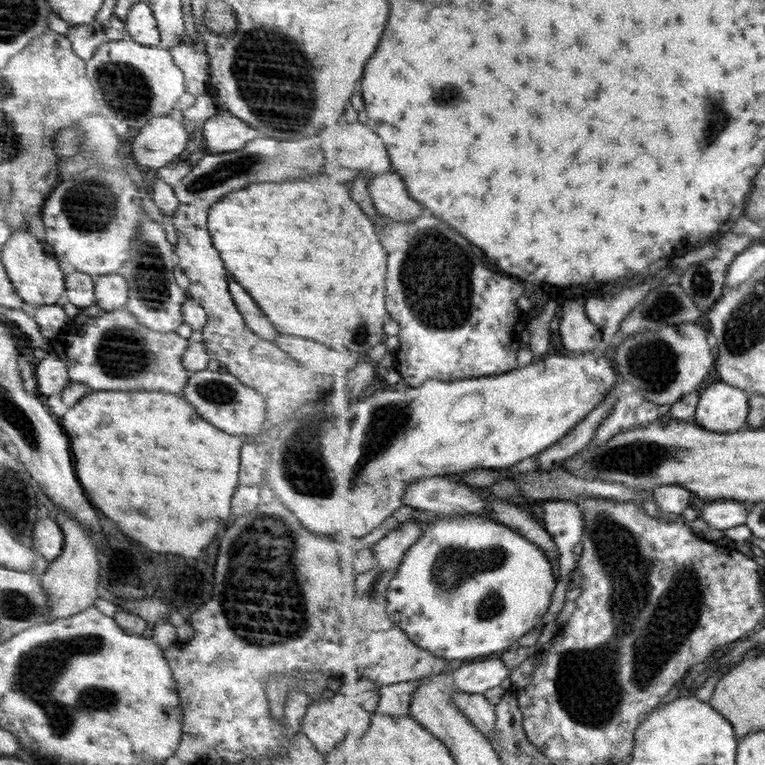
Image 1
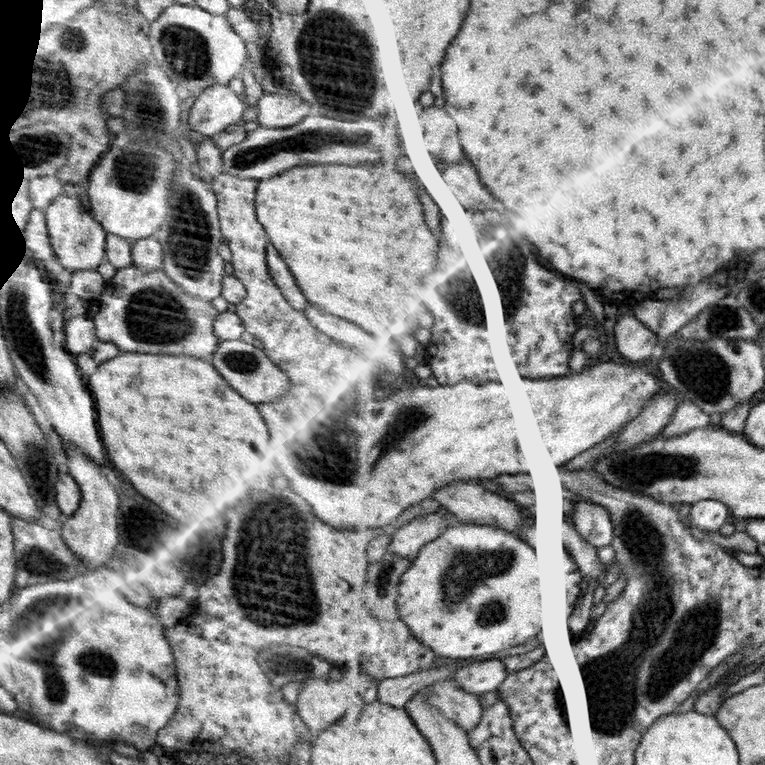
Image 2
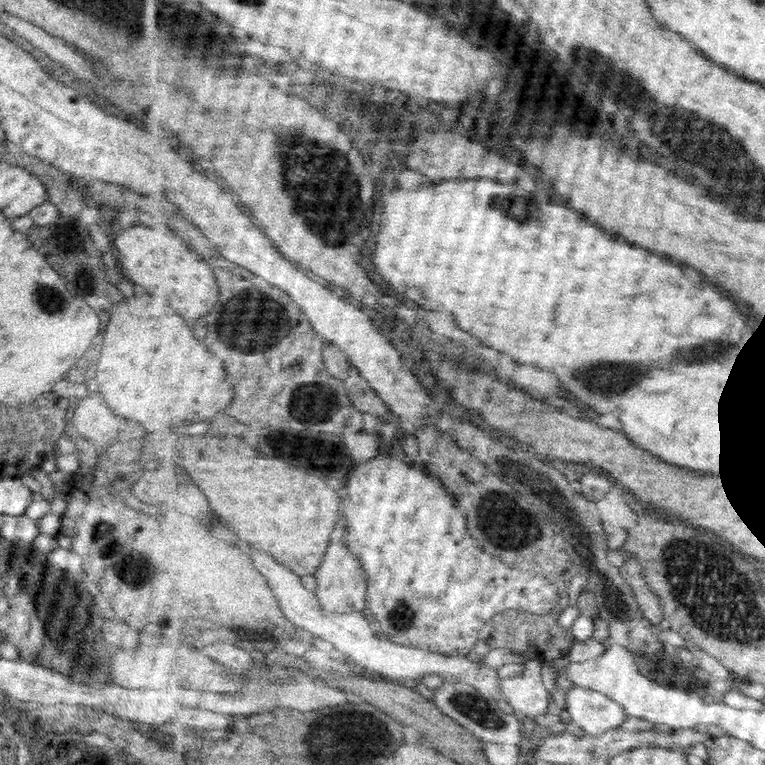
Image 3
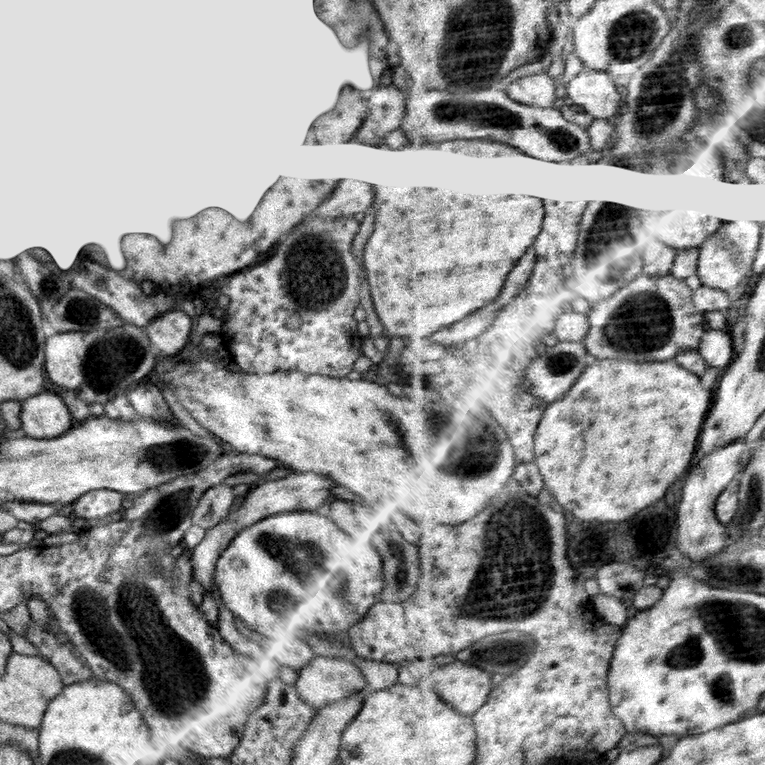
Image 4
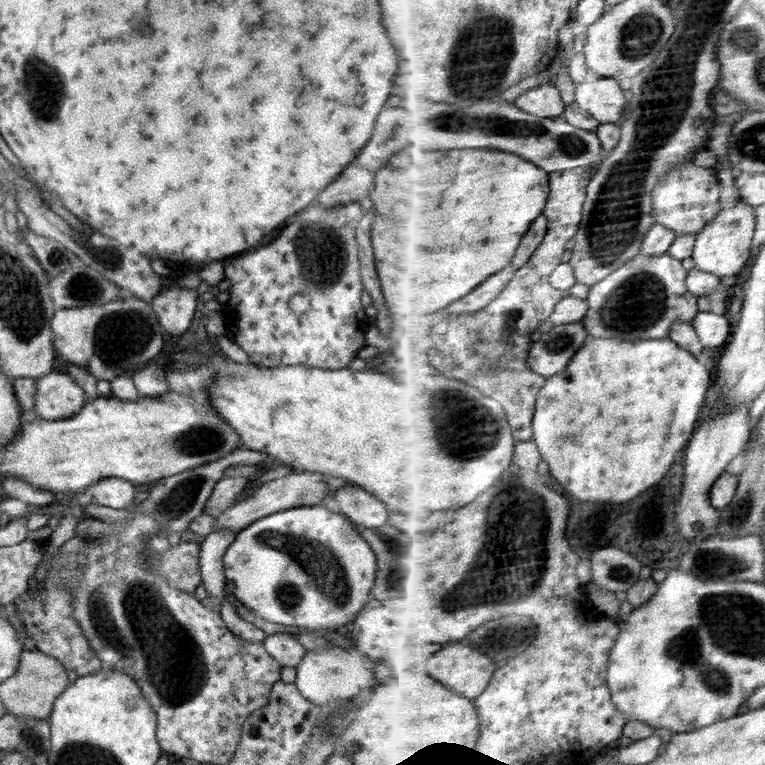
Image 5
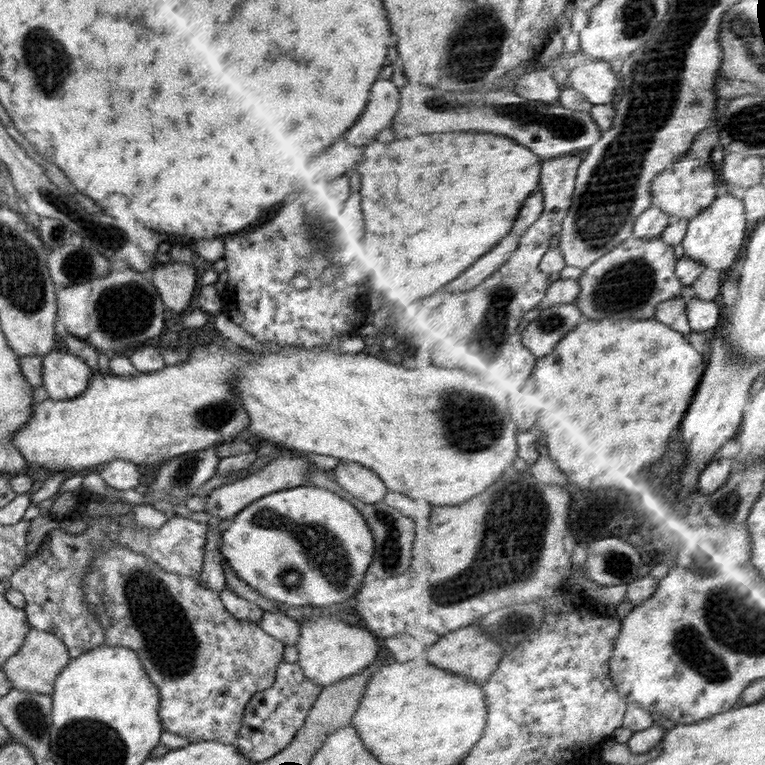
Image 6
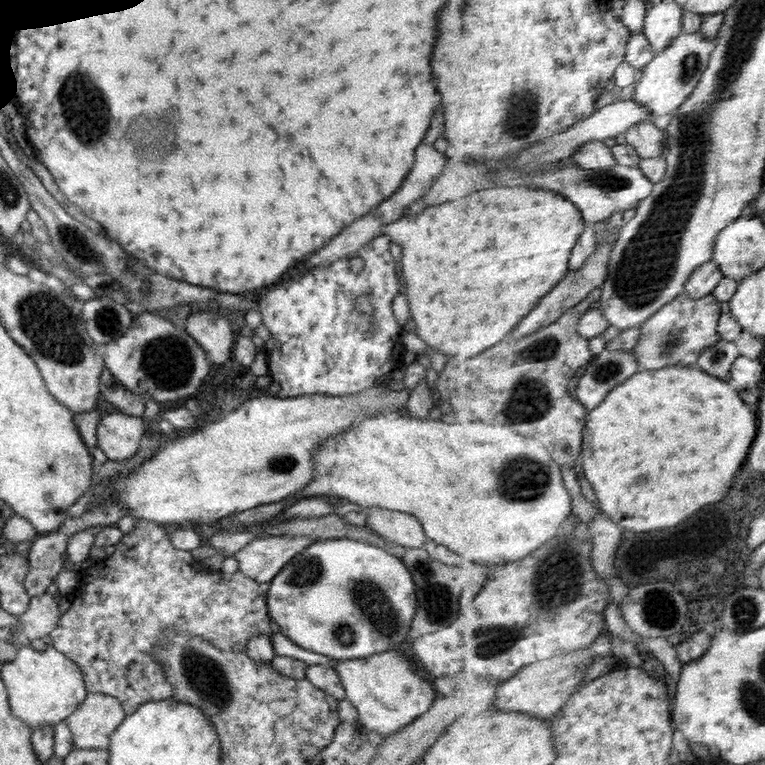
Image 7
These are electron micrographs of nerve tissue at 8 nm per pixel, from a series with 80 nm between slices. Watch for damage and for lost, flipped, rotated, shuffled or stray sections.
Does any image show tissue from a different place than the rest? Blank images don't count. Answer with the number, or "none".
3

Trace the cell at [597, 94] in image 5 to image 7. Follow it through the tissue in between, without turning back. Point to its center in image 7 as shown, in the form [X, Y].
[650, 142]

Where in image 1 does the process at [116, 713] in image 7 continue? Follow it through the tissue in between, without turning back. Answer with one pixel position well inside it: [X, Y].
[750, 696]

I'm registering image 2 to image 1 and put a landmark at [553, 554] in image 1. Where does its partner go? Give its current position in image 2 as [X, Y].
[586, 557]

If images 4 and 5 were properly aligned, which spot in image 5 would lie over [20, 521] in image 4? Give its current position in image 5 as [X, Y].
[26, 508]

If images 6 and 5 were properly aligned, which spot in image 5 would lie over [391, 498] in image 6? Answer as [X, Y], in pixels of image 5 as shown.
[394, 518]

